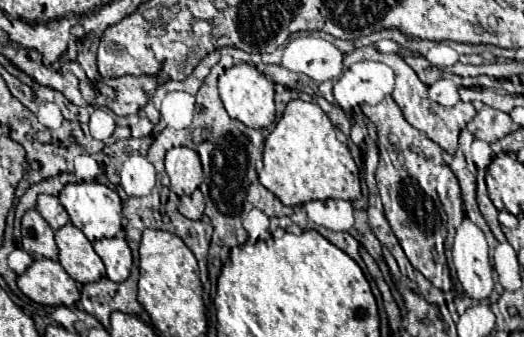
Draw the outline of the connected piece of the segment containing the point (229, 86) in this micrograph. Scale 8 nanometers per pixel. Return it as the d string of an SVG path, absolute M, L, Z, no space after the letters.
M235 64L219 76L219 94L225 104L225 110L231 118L243 122L249 128L265 128L275 120L275 102L273 102L273 82L259 72L253 64Z

